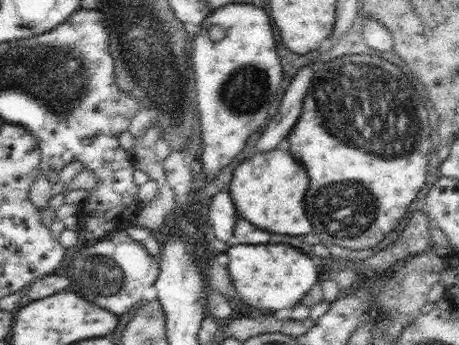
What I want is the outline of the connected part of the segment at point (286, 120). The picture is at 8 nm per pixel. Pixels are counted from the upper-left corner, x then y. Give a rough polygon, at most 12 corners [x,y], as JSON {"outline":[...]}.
{"outline":[[306,65],[292,78],[256,151],[289,137],[312,79]]}

